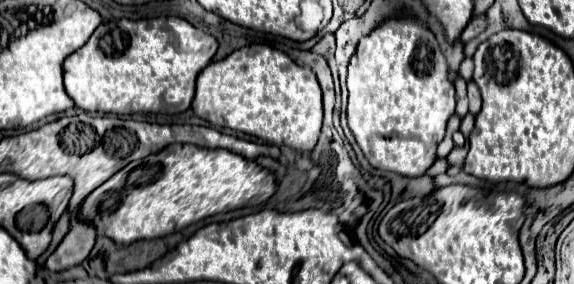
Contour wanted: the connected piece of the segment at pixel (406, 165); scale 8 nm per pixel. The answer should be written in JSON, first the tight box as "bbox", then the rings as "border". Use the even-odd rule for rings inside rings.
{"bbox":[347,16,455,178],"border":[[[389,16],[359,42],[347,72],[347,122],[373,168],[413,178],[425,174],[435,162],[435,150],[445,136],[445,124],[455,114],[455,88],[449,82],[447,72],[449,68],[435,34],[417,18]]]}

